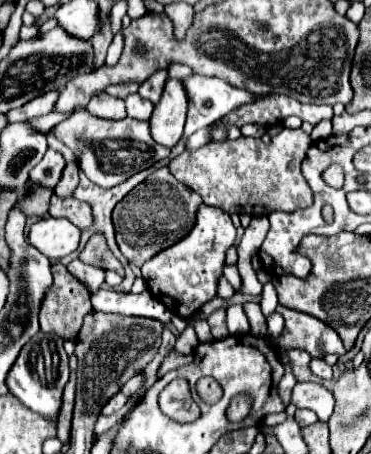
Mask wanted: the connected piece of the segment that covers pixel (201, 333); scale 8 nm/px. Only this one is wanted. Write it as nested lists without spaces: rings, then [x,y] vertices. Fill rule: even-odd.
[[[207,320],[197,321],[196,334],[200,343],[209,343],[214,340]]]

